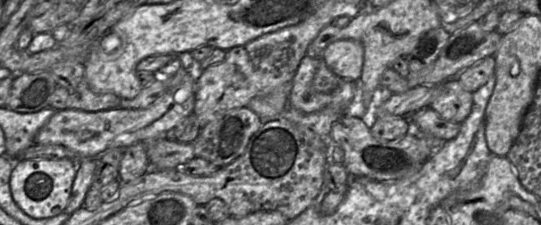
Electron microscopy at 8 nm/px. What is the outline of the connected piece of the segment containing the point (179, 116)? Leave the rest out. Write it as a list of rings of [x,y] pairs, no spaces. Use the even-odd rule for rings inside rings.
[[[181,67],[170,80],[170,88],[145,108],[112,108],[99,111],[85,111],[66,108],[57,110],[48,122],[37,132],[34,144],[58,144],[75,151],[84,158],[95,158],[111,147],[127,148],[147,139],[171,137],[175,126],[193,113],[197,68]]]

